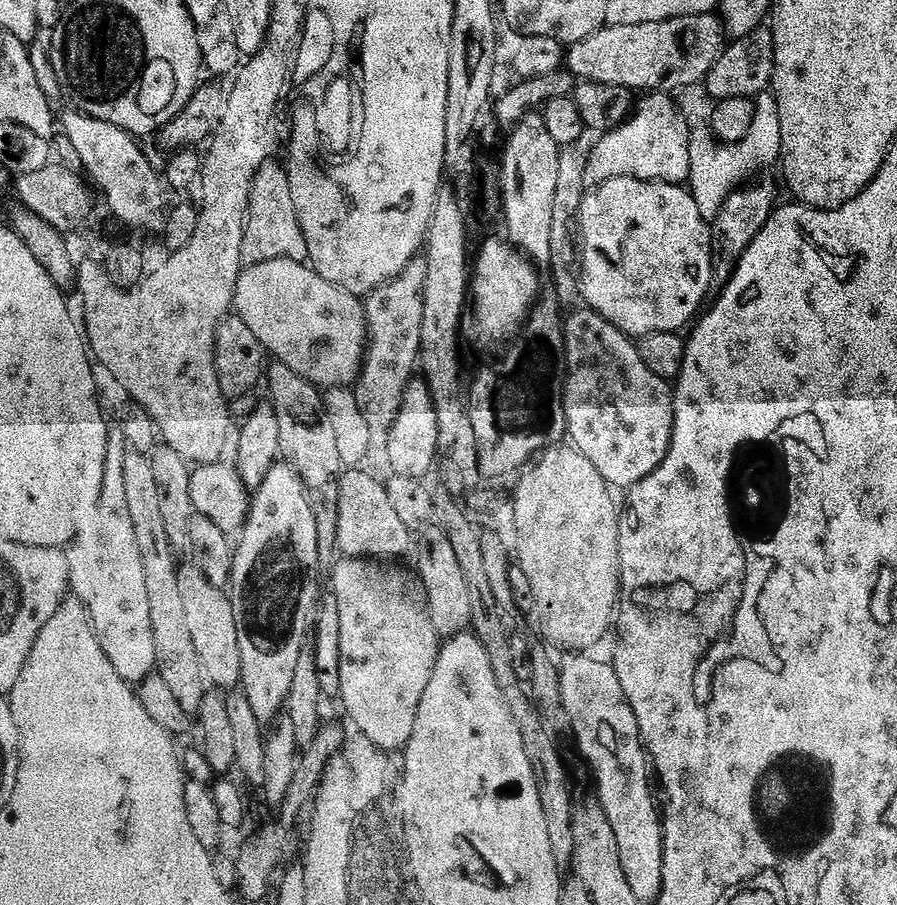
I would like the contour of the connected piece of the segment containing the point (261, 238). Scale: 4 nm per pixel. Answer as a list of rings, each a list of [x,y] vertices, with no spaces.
[[[257,182],[252,185],[248,199],[248,221],[244,224],[242,260],[245,265],[275,260],[308,260],[306,234],[302,234],[298,212],[294,210],[294,196],[287,186],[282,186],[279,182]]]

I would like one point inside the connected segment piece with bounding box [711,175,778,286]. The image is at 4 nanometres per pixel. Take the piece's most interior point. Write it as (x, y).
(741, 217)

